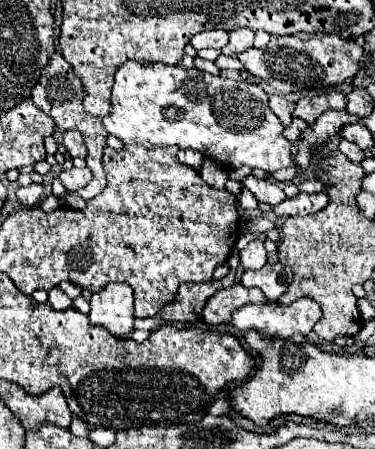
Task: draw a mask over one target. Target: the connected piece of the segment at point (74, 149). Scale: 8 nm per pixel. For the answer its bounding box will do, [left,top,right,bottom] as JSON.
[64,130,88,158]

